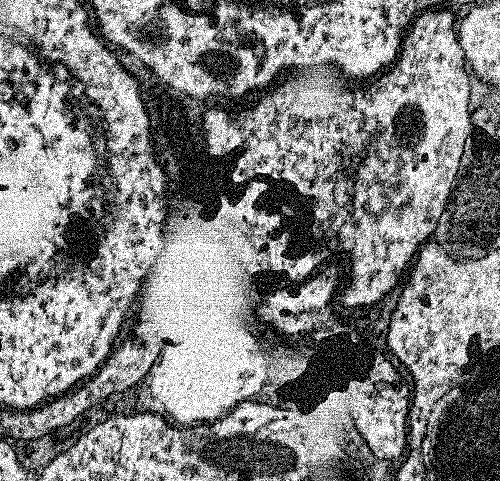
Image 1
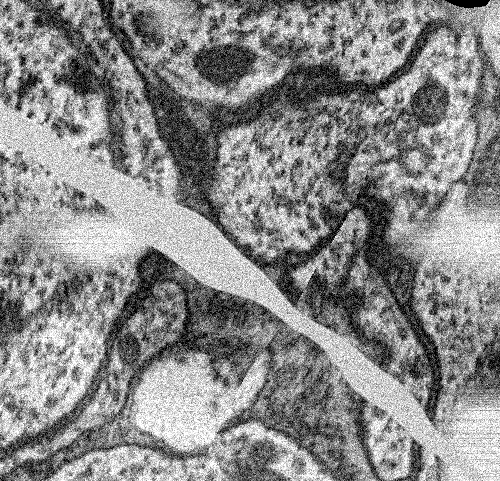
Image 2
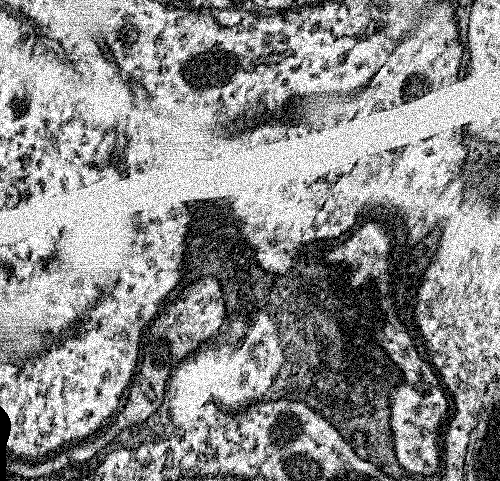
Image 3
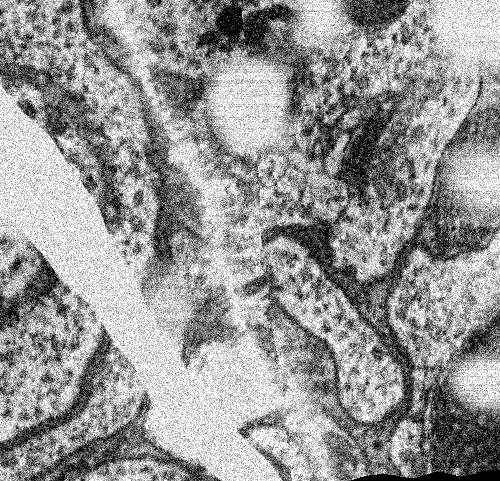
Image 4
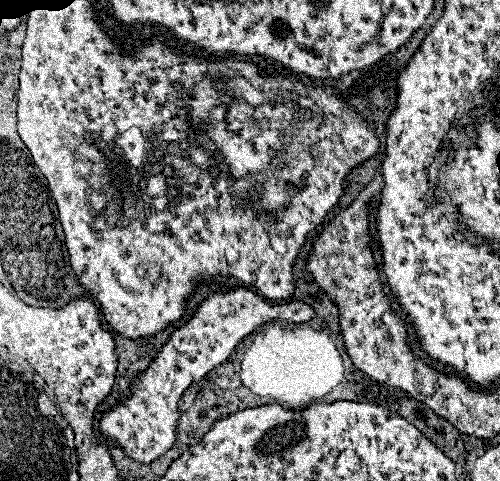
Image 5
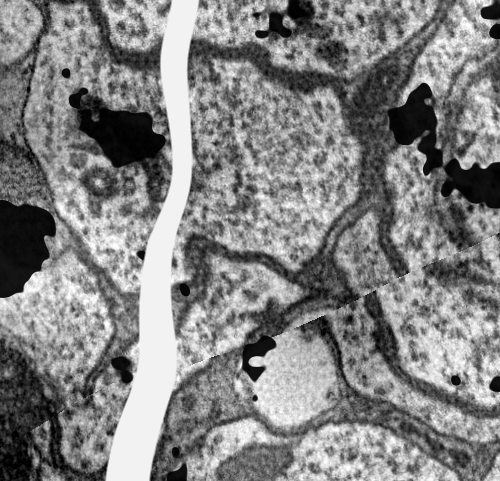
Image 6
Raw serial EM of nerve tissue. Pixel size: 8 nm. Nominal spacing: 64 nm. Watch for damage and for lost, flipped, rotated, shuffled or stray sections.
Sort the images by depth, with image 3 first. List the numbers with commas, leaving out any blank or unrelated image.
3, 2, 1, 6, 4, 5

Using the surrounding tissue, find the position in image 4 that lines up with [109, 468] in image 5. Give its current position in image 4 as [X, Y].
[392, 430]

